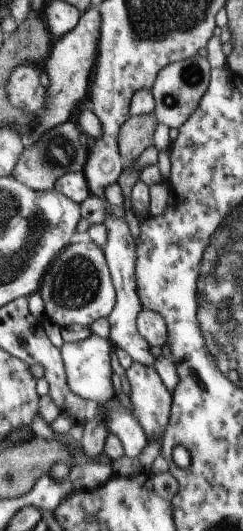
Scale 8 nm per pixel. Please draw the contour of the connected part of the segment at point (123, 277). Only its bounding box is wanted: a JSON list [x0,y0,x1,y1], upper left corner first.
[104,216,157,366]

